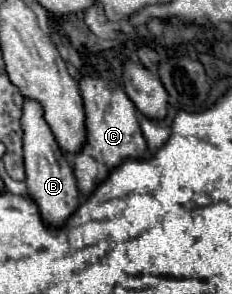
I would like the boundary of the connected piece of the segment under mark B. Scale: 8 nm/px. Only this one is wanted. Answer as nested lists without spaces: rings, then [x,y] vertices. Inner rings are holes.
[[[25,99],[21,127],[23,127],[25,173],[27,173],[29,195],[37,201],[45,223],[49,223],[51,227],[59,227],[79,207],[79,191],[77,191],[77,181],[75,181],[73,169],[69,165],[69,157],[61,151],[47,121],[43,119],[43,109],[41,109],[39,101]]]

